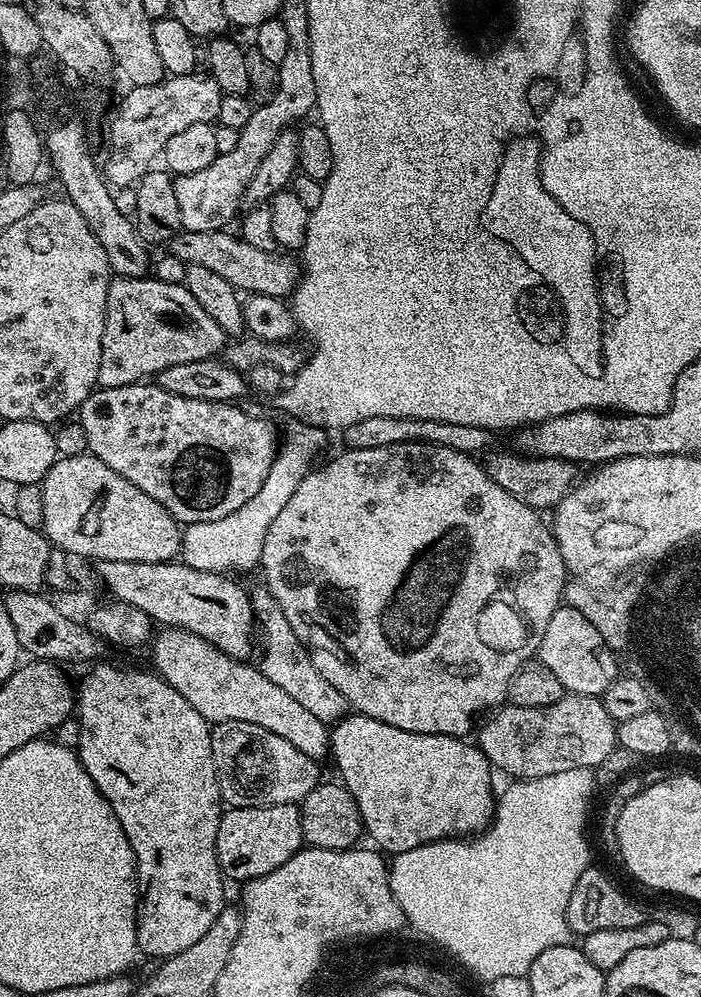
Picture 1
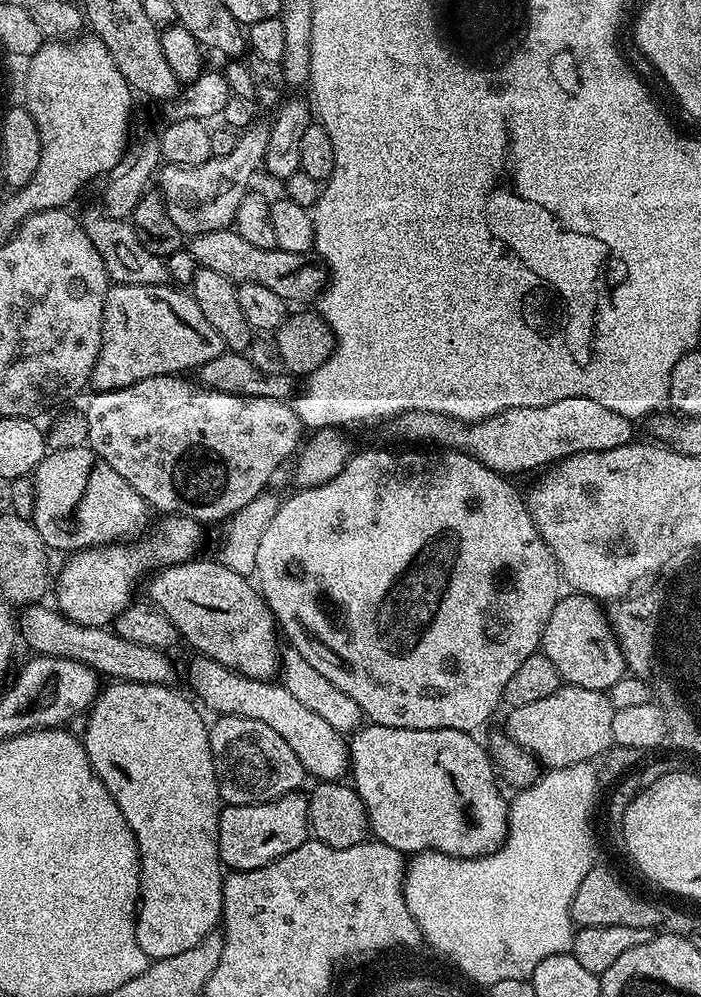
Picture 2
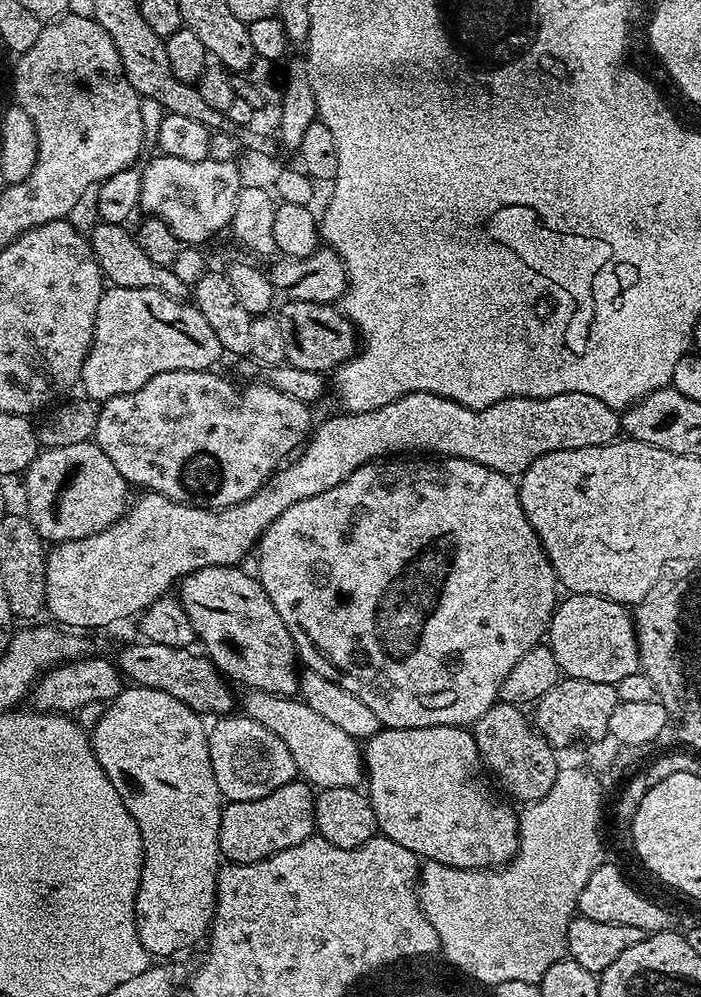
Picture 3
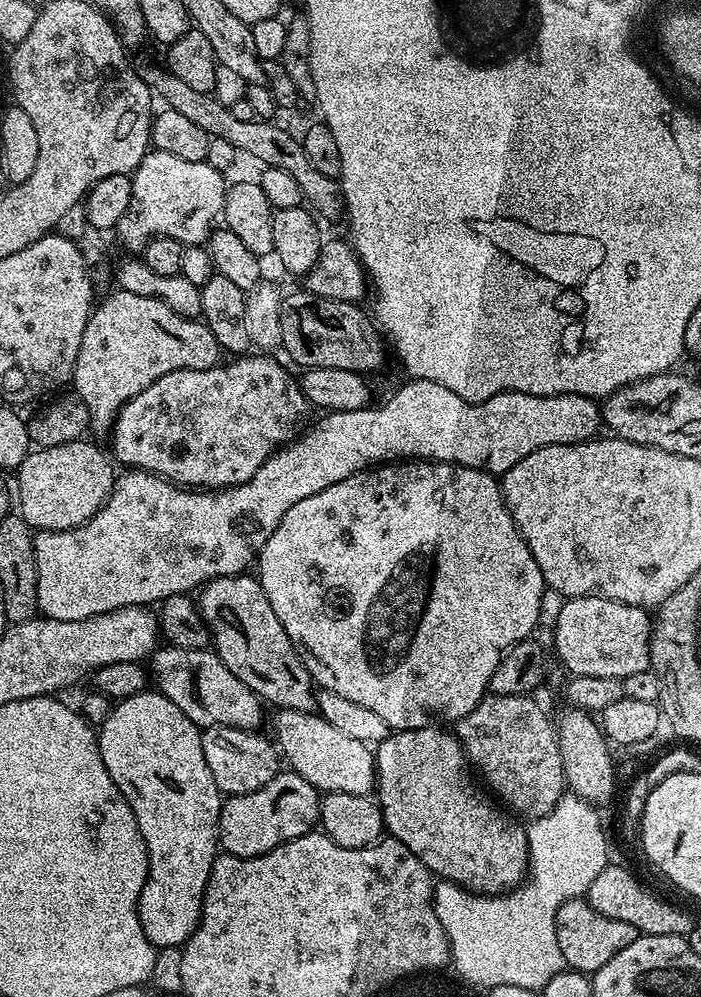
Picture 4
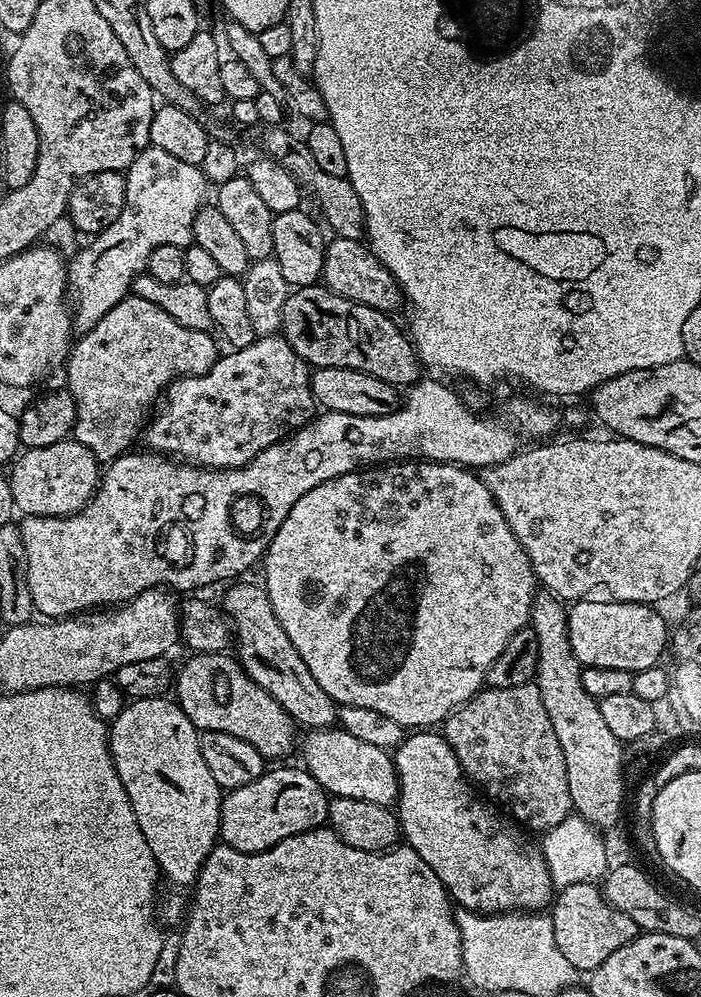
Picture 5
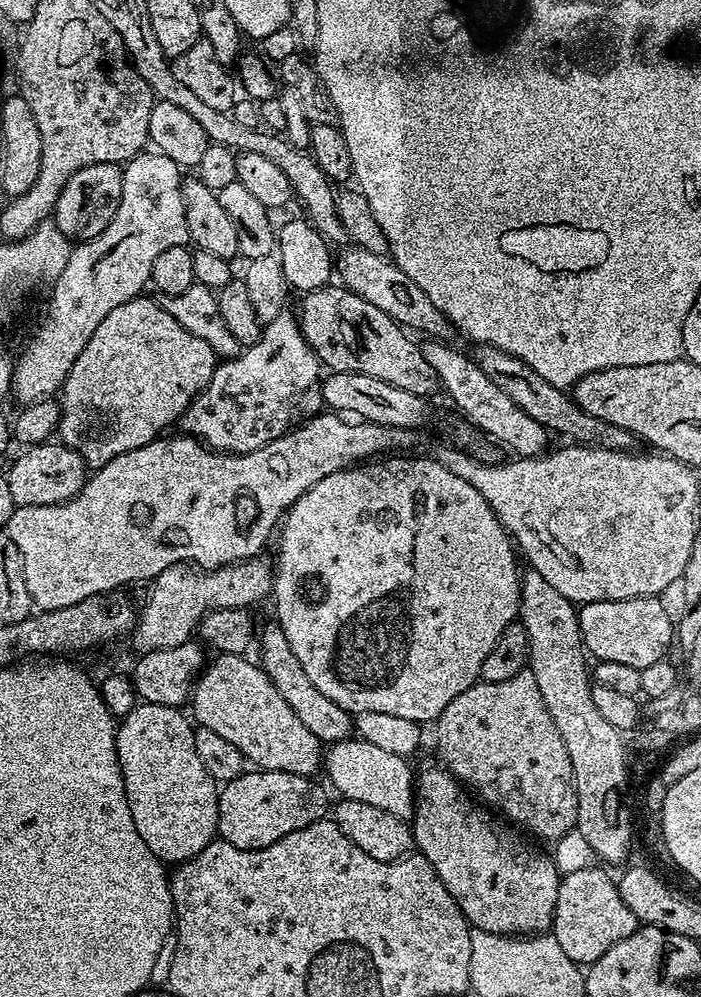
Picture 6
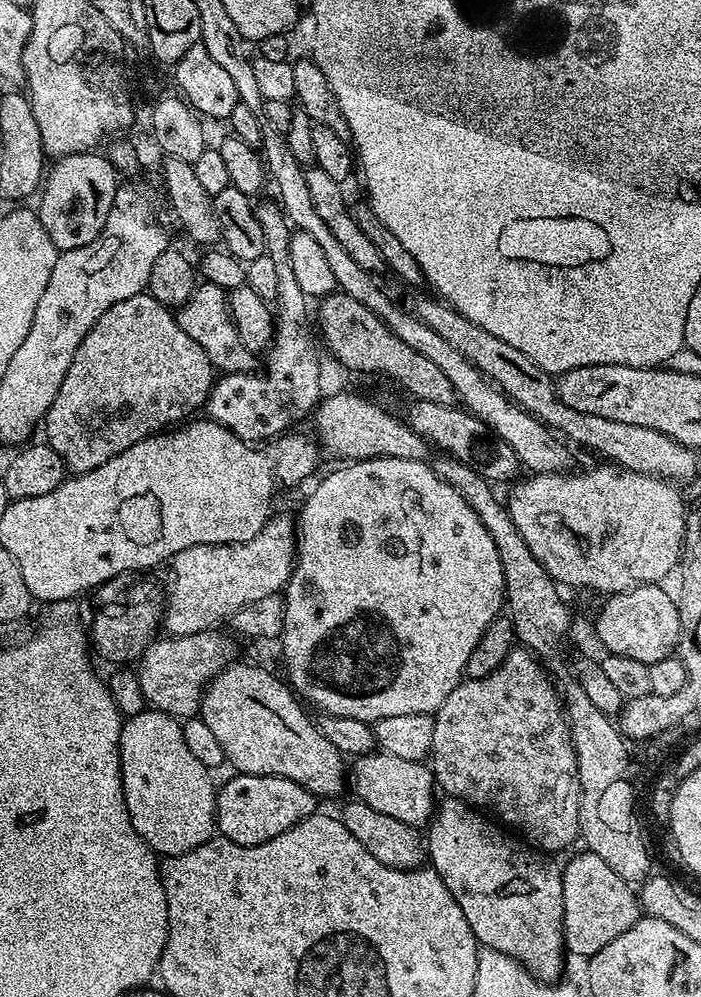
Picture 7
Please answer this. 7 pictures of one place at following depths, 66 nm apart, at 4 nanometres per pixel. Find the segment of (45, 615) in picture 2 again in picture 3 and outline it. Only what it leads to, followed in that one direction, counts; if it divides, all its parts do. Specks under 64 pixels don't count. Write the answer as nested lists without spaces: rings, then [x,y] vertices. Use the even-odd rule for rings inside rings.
[[[147,642],[128,644],[117,656],[114,663],[125,677],[128,676],[133,685],[141,688],[153,688],[170,694],[170,698],[178,698],[187,708],[201,714],[216,712],[228,714],[233,711],[232,692],[229,681],[214,667],[207,655],[195,656],[195,651],[174,646],[158,646]]]

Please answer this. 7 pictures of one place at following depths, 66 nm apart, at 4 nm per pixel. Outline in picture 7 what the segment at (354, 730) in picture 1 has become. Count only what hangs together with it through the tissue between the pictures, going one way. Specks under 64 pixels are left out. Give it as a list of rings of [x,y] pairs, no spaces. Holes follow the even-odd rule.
[[[444,798],[433,811],[426,828],[426,856],[446,882],[446,890],[454,894],[454,902],[462,906],[477,945],[514,958],[538,980],[561,979],[566,957],[564,907],[562,872],[552,861],[555,859],[509,834],[483,811],[455,798]]]

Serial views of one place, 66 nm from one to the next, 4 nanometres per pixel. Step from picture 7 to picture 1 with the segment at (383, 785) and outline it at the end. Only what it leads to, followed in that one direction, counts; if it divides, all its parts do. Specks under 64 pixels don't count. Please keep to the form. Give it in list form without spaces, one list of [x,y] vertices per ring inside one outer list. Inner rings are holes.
[[[161,627],[151,641],[151,648],[152,660],[156,663],[155,671],[171,688],[178,690],[178,694],[182,694],[182,698],[186,698],[186,702],[190,702],[190,706],[194,706],[194,710],[198,710],[198,714],[202,714],[202,718],[208,721],[209,725],[221,724],[227,720],[250,722],[270,730],[270,734],[278,734],[278,738],[286,738],[290,746],[302,750],[302,754],[306,754],[311,760],[320,762],[323,761],[323,756],[329,755],[330,732],[325,724],[314,718],[314,714],[310,714],[310,710],[303,708],[296,699],[290,698],[286,690],[280,689],[275,682],[270,682],[270,678],[261,674],[255,663],[230,658],[222,650],[218,650],[218,646],[206,642],[206,638],[190,634],[181,628]]]

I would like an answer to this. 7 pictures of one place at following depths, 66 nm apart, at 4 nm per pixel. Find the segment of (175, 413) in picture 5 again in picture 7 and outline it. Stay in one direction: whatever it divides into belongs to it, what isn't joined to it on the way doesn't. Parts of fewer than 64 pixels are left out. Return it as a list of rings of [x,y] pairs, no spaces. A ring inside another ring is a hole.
[[[279,203],[255,205],[256,217],[258,218],[258,226],[262,226],[262,234],[266,234],[266,260],[272,264],[276,275],[278,276],[278,288],[275,303],[281,304],[284,308],[276,308],[274,312],[274,335],[272,343],[266,349],[266,355],[263,357],[264,364],[268,369],[265,372],[253,370],[250,372],[229,372],[221,375],[219,379],[213,383],[212,392],[208,396],[206,405],[207,419],[218,422],[222,426],[226,426],[226,430],[230,430],[239,438],[239,440],[247,440],[249,442],[260,442],[256,440],[271,441],[273,438],[279,437],[281,434],[287,433],[291,424],[296,424],[299,420],[304,420],[313,415],[317,409],[317,405],[322,400],[320,394],[320,356],[316,353],[316,348],[312,345],[312,336],[308,333],[308,316],[304,313],[304,304],[306,298],[302,294],[302,286],[298,286],[298,282],[294,278],[294,270],[290,270],[290,238],[293,229],[290,227],[288,220]]]

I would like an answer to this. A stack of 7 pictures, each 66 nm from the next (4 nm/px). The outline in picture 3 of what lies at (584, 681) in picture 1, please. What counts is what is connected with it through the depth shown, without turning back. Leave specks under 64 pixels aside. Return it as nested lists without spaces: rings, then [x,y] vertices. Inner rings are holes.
[[[581,592],[565,597],[552,612],[546,633],[546,643],[565,677],[616,685],[629,674],[641,671],[633,613],[625,605]]]

